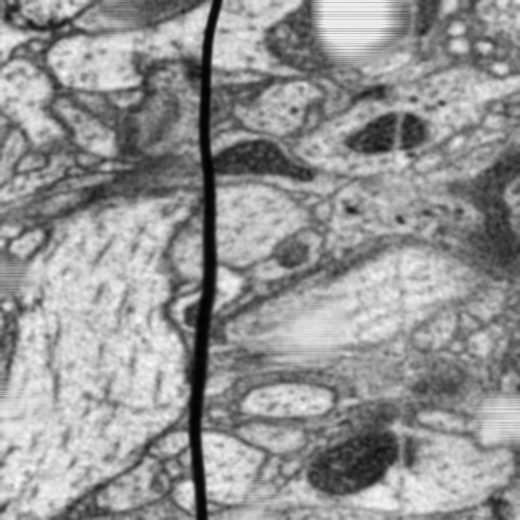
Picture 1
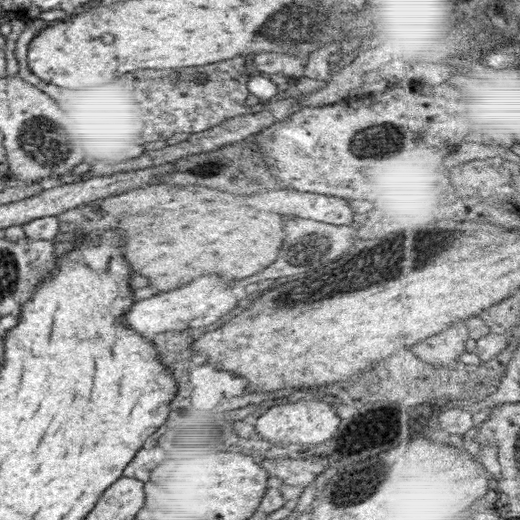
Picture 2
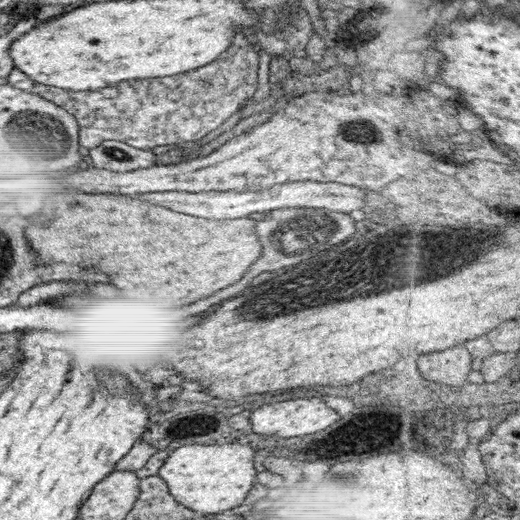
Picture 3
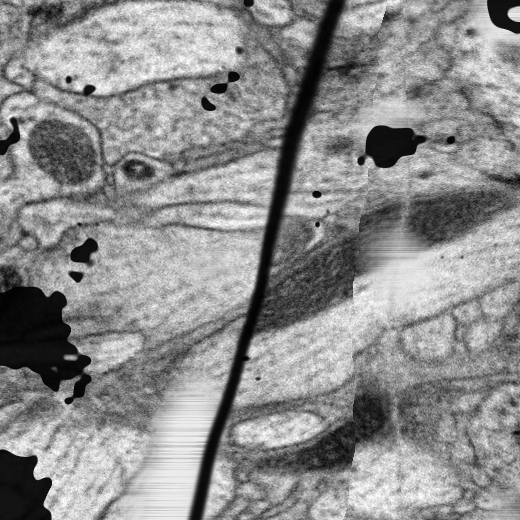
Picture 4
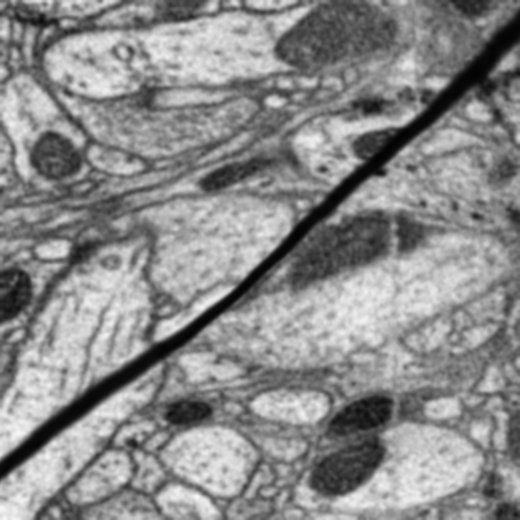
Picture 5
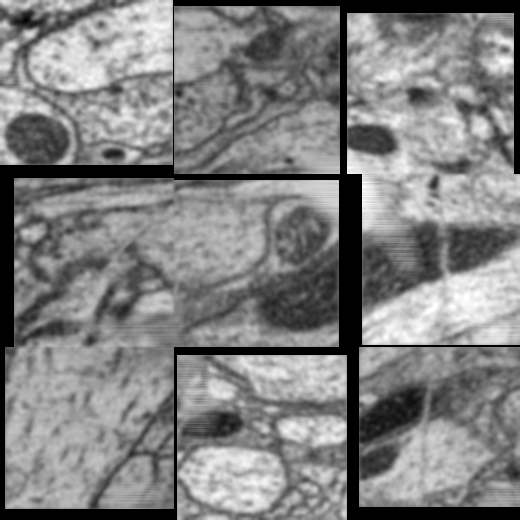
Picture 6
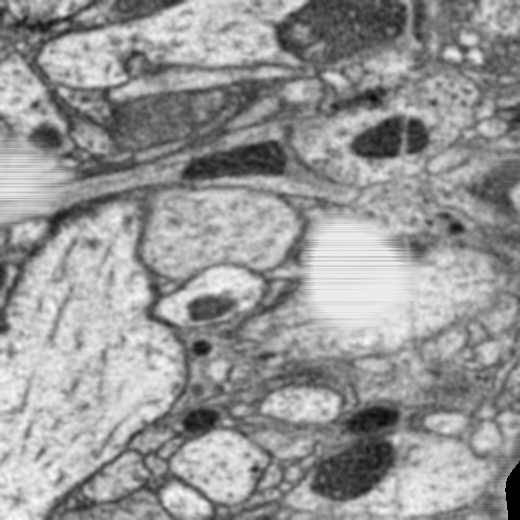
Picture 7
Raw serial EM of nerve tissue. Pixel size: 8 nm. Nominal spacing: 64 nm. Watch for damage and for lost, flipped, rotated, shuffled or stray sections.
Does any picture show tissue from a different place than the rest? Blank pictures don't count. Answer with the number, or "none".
none

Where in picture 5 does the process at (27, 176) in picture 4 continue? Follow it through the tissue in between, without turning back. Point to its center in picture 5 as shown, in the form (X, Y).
(48, 152)

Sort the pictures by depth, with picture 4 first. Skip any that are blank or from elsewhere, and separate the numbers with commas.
4, 3, 6, 2, 5, 7, 1

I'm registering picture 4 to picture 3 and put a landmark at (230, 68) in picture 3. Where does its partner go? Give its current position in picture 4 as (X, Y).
(254, 88)

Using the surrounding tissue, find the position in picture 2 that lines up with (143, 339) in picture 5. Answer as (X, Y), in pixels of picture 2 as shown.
(134, 321)

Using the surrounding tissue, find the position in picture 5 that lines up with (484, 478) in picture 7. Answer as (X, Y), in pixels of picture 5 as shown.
(481, 460)

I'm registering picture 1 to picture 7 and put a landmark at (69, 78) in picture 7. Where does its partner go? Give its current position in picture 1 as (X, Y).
(78, 79)

